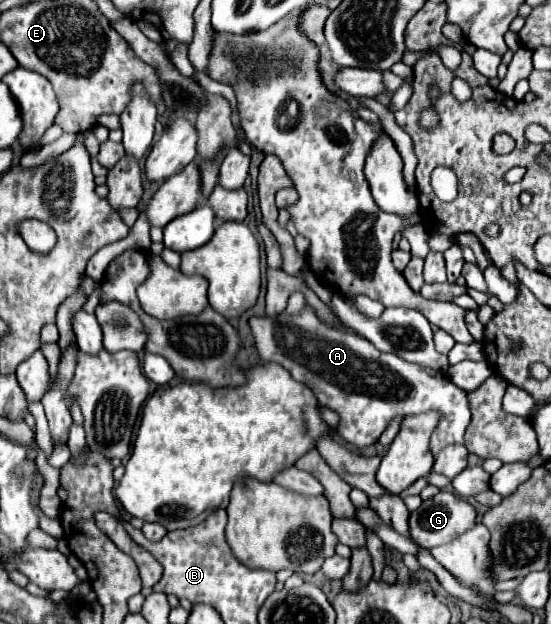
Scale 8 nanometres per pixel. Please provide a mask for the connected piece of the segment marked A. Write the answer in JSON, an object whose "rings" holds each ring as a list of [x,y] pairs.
{"rings":[[[305,305],[305,313],[297,313],[297,317],[289,317],[287,311],[277,317],[251,317],[249,327],[259,357],[279,363],[293,379],[311,387],[319,403],[339,415],[337,435],[357,449],[375,445],[393,417],[419,415],[431,409],[443,415],[431,435],[433,455],[451,443],[463,443],[463,433],[471,421],[469,401],[467,393],[459,389],[449,375],[413,365],[395,353],[383,353],[365,337],[323,323],[309,305]]]}

